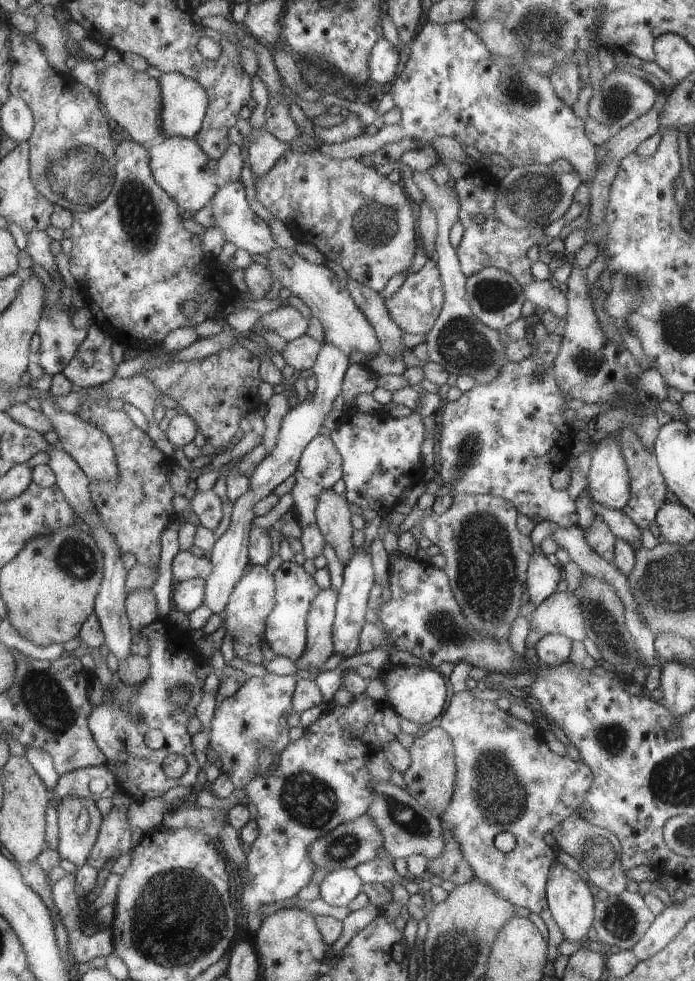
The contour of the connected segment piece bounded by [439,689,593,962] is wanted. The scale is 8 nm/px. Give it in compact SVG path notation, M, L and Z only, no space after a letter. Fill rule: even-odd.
M469 689L452 696L450 704L442 714L440 727L448 732L454 746L456 783L452 802L440 816L442 827L460 842L462 854L474 870L475 878L490 884L494 892L512 902L516 907L524 907L538 914L548 927L548 959L556 960L558 946L564 942L564 934L552 918L547 904L546 886L550 868L558 862L557 852L544 841L544 836L574 814L580 814L586 794L593 782L592 770L583 762L576 762L558 756L550 750L540 729L514 718L509 711L501 710L496 701L476 698ZM501 832L510 832L516 837L516 848L504 854L494 846L495 838Z

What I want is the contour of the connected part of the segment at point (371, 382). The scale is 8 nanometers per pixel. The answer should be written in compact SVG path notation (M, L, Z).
M352 364L345 373L341 396L344 398L344 410L353 407L354 400L362 393L373 394L378 387L376 373L366 369L366 364Z

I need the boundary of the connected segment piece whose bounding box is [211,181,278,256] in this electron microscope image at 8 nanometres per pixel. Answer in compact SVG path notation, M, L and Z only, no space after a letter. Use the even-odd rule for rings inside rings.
M240 181L226 182L224 187L218 188L211 204L214 227L222 230L224 242L232 242L239 249L248 251L250 255L265 256L270 250L278 247L270 226L252 210L248 198L246 198L245 186Z

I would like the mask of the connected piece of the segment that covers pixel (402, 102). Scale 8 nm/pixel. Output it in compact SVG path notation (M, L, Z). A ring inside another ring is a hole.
M431 21L422 26L415 35L408 61L401 65L398 76L392 83L390 94L400 109L402 120L399 124L379 124L376 136L367 134L344 143L322 144L318 150L334 160L360 159L370 156L388 144L413 138L422 146L432 146L435 138L452 136L458 143L474 146L484 154L500 154L513 167L532 164L551 165L556 160L565 159L572 169L580 174L584 183L590 183L596 176L596 146L590 142L585 132L585 122L576 116L562 98L556 96L548 76L542 76L530 66L518 66L508 58L492 54L486 44L466 26L463 21L437 24Z

